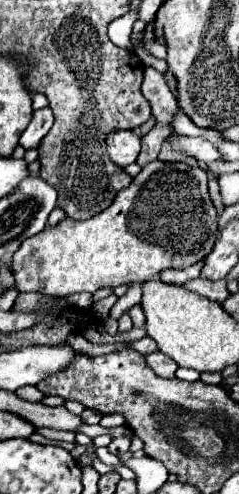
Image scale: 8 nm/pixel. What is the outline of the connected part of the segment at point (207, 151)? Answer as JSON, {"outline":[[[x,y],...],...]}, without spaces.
{"outline":[[[175,136],[169,140],[173,150],[177,152],[183,152],[183,154],[189,154],[201,162],[215,162],[215,160],[223,160],[221,152],[207,140],[203,138],[189,138],[189,136]]]}

